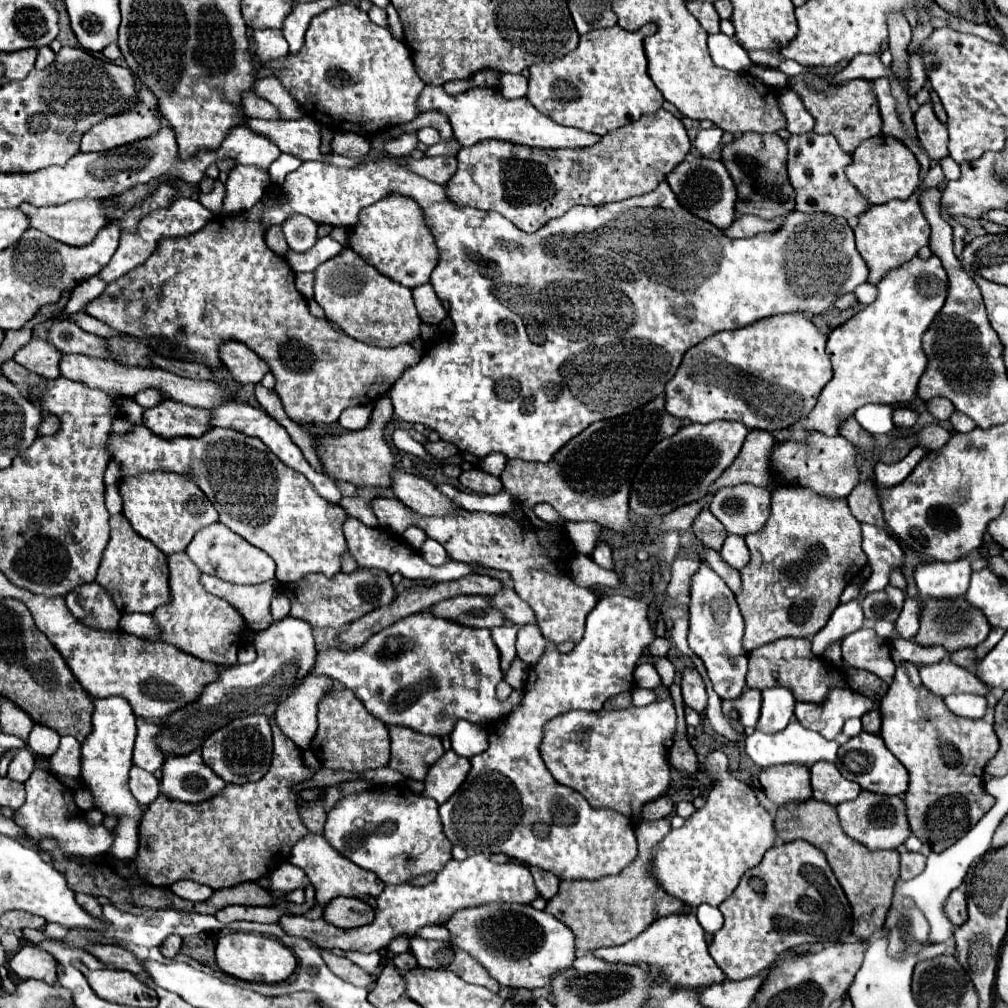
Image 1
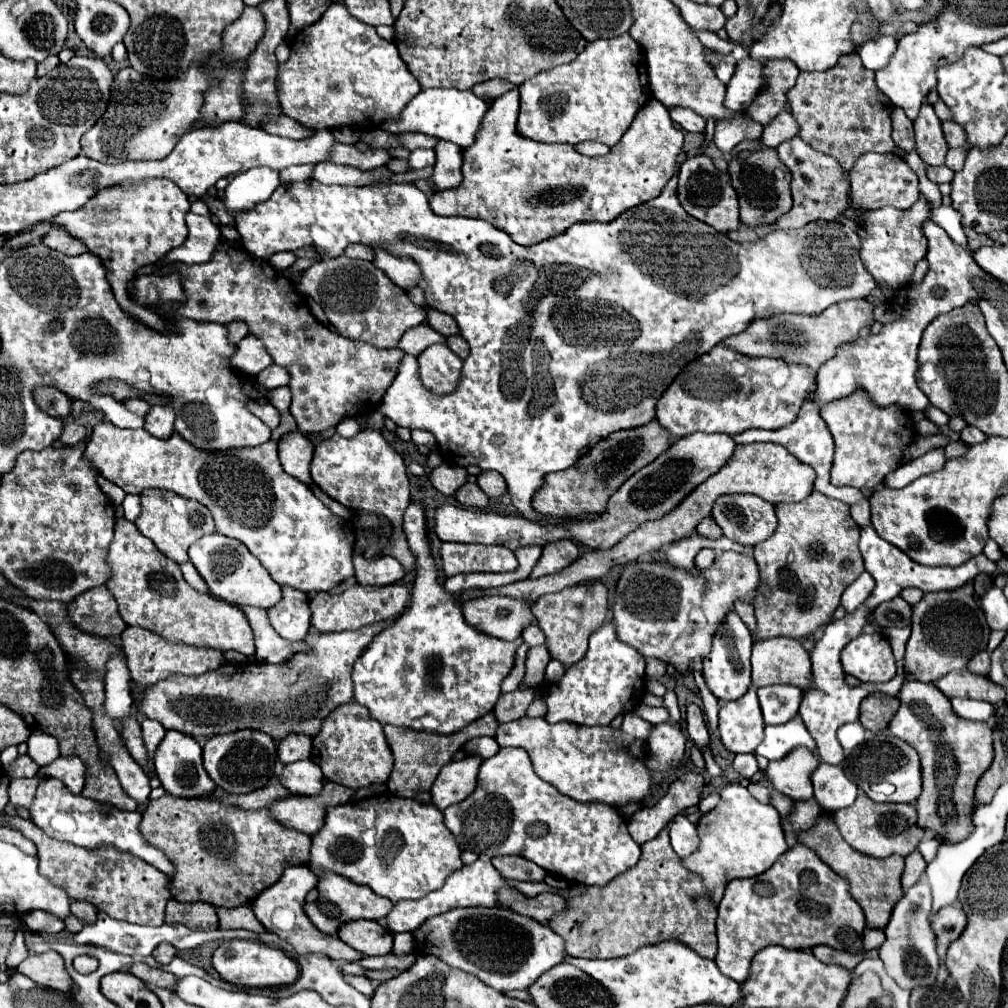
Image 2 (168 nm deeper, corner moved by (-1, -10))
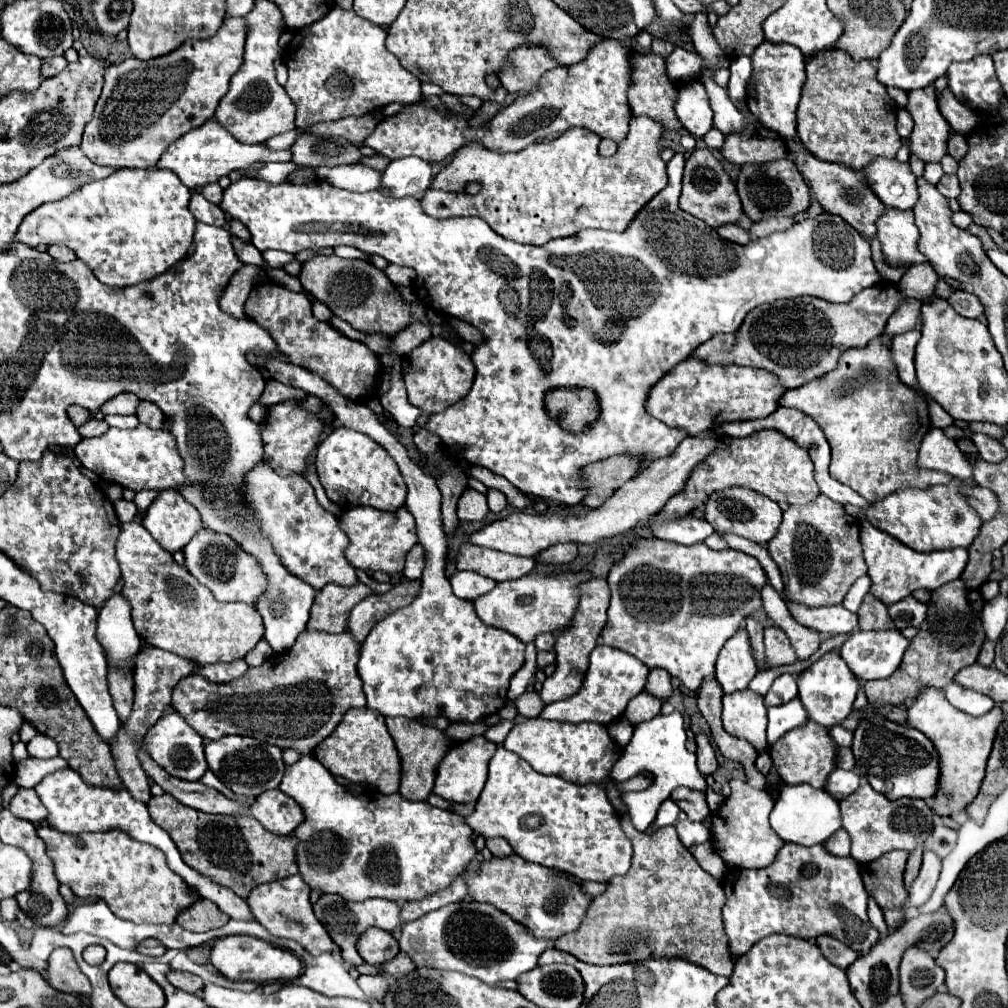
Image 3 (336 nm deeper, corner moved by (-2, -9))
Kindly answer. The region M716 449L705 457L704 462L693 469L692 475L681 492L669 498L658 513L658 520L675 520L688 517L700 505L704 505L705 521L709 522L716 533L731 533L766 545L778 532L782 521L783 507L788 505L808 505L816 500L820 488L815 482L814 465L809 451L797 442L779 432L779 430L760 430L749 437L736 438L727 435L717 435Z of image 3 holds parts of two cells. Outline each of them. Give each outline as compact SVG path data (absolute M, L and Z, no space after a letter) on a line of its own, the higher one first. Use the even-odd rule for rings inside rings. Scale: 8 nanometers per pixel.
M760 430L744 438L717 435L717 440L716 449L693 469L684 489L669 498L658 513L658 520L688 517L695 508L707 503L713 491L733 486L751 488L783 507L808 505L822 494L815 482L814 465L809 451L779 430Z
M743 486L713 491L704 506L705 521L715 528L716 533L721 533L722 536L731 533L762 545L768 544L775 537L782 521L783 506Z

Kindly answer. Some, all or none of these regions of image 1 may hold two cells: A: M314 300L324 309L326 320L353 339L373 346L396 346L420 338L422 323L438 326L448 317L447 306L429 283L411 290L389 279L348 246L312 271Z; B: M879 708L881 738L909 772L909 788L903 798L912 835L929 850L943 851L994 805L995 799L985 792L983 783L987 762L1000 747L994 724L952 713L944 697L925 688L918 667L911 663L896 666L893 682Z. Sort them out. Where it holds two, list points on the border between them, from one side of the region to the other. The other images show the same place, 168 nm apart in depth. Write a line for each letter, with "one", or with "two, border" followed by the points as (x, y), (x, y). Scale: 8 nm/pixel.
A: two, border (412, 290), (413, 304), (422, 322)
B: one

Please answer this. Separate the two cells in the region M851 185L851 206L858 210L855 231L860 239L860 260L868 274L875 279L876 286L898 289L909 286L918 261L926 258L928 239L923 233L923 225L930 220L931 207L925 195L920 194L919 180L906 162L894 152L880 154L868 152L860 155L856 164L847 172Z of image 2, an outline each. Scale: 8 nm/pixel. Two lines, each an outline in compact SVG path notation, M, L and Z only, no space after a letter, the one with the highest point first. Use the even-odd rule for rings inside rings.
M868 152L860 155L856 164L847 172L851 185L851 206L858 212L875 211L884 207L910 209L920 198L919 180L906 162L894 152L880 154Z
M925 195L910 209L901 210L884 207L875 211L863 211L856 214L855 231L860 239L860 260L868 274L875 279L876 286L898 289L909 286L918 261L926 258L928 239L923 233L923 225L930 220L931 207Z

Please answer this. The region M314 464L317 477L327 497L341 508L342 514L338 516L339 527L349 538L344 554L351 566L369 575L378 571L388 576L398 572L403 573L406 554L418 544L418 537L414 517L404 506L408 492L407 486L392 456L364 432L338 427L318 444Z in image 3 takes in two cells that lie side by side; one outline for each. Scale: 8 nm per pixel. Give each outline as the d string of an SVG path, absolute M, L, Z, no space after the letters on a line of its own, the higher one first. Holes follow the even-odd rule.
M338 427L318 444L314 468L327 497L341 511L371 507L395 512L406 502L407 486L397 463L383 446L364 432Z
M404 505L395 512L365 506L349 508L342 511L338 519L339 527L349 538L344 554L353 568L363 570L369 575L378 571L388 576L404 572L406 554L418 544L414 517Z

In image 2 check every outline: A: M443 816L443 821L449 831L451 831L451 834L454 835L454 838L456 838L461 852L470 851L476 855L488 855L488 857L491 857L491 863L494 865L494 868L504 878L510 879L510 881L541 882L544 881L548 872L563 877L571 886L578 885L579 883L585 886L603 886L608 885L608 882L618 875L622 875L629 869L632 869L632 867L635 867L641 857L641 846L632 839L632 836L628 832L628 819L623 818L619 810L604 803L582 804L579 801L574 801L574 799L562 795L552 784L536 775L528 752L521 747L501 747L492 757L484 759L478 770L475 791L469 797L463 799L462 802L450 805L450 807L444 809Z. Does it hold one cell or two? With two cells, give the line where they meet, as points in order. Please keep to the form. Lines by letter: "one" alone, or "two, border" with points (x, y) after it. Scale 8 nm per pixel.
A: two, border (491, 858), (507, 854), (519, 855), (535, 862), (547, 871)

